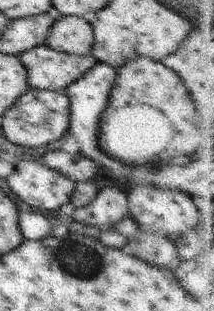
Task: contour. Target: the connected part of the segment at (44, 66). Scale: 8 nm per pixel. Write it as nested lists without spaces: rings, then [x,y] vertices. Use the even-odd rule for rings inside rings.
[[[47,44],[35,46],[18,58],[27,70],[30,87],[40,90],[65,89],[98,64],[91,53],[78,56],[58,52]]]

